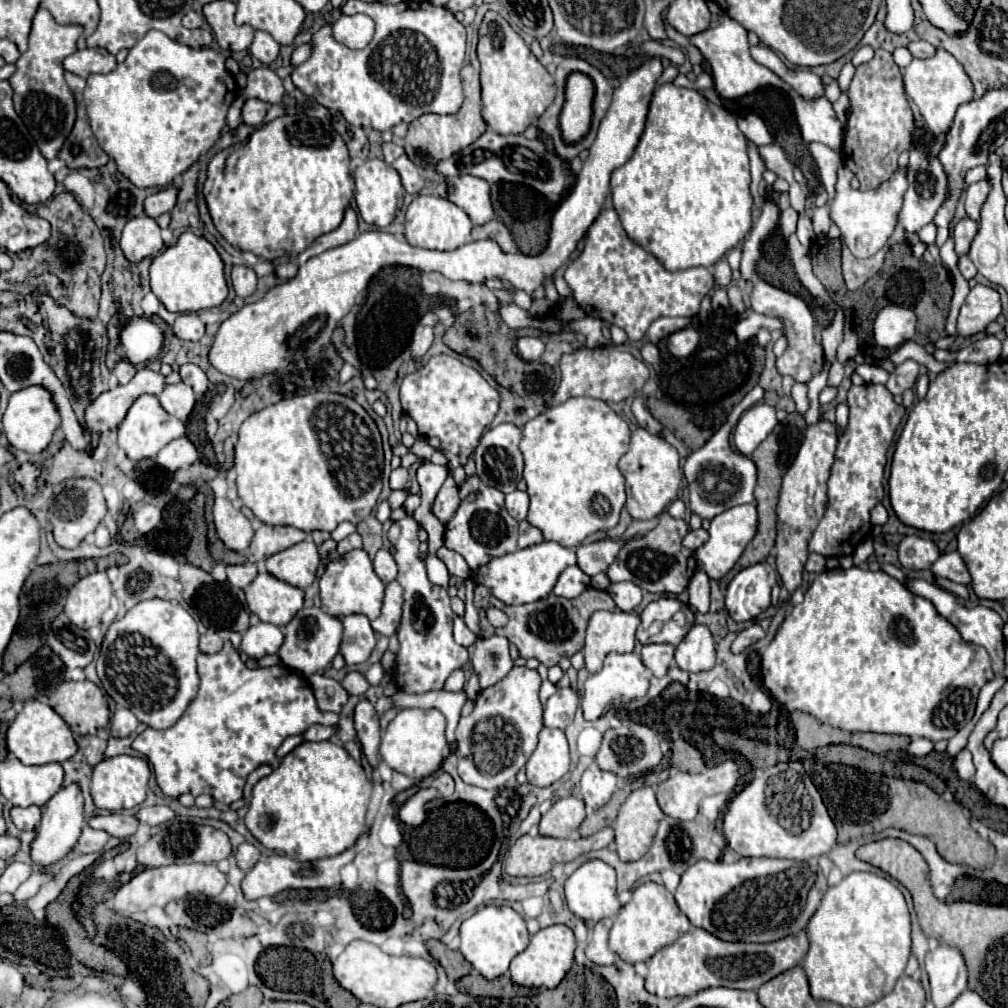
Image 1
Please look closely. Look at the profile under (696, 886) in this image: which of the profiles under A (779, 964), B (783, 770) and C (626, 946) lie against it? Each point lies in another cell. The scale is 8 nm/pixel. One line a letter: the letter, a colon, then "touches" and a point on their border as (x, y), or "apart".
A: touches (745, 941)
B: touches (733, 849)
C: touches (682, 911)

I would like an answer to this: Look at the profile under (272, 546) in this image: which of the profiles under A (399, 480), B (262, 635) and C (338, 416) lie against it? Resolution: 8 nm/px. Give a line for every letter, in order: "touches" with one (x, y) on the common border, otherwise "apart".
A: apart
B: apart
C: touches (286, 525)

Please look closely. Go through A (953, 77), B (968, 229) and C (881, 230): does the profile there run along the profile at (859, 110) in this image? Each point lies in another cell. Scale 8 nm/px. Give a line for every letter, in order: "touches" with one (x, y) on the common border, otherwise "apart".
A: touches (905, 93)
B: apart
C: touches (880, 184)

